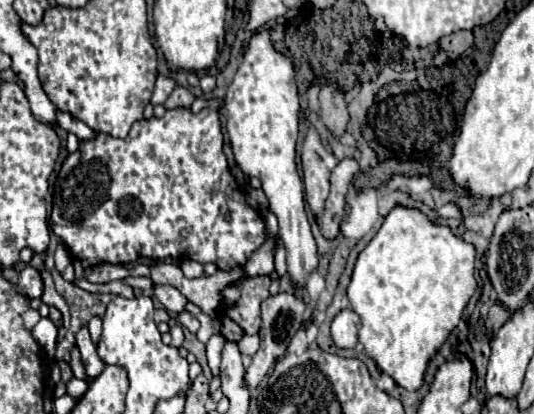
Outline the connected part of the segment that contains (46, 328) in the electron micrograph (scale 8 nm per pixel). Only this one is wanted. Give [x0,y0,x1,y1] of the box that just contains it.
[33,318,57,360]

